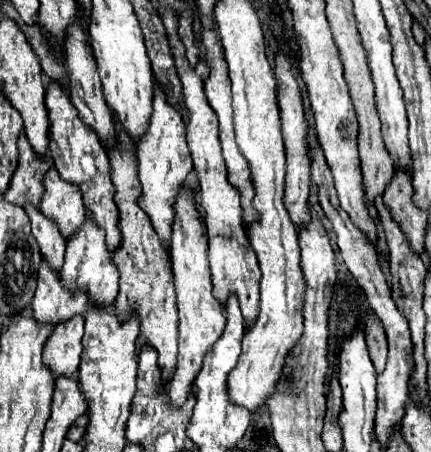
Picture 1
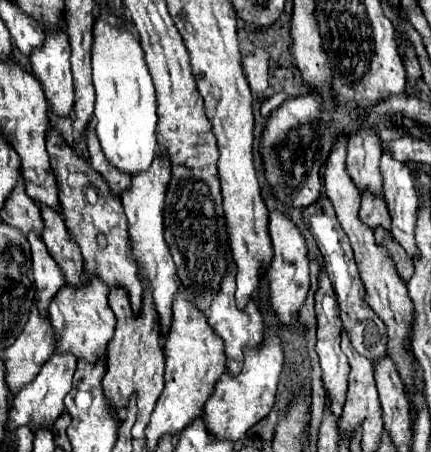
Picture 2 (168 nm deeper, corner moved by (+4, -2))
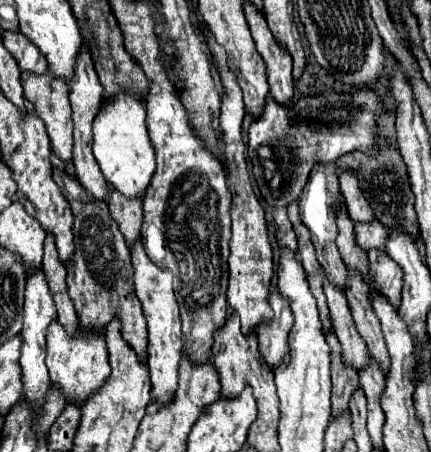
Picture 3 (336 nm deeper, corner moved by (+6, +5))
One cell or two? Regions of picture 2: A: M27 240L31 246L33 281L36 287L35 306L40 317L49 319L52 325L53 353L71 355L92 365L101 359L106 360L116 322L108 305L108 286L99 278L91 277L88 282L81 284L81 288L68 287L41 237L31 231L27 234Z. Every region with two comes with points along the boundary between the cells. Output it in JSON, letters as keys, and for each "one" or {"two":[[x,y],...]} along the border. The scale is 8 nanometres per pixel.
{"A":{"two":[[65,285],[49,303],[46,317]]}}

